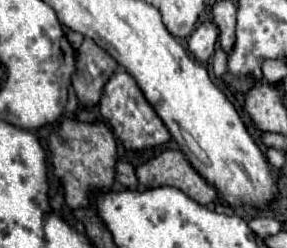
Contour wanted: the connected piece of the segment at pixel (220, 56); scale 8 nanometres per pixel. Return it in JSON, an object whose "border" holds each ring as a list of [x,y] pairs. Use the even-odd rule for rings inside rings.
{"border":[[[217,47],[213,55],[213,71],[217,77],[221,77],[227,71],[227,53],[221,47]]]}

